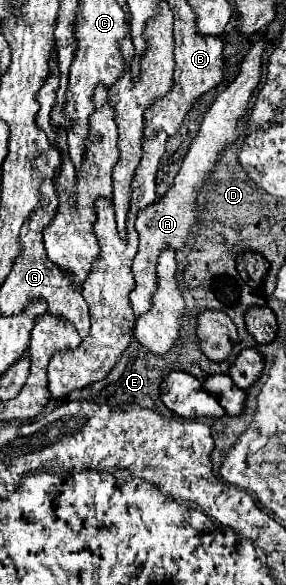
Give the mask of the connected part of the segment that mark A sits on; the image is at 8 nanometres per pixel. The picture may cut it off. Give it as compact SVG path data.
M259 40L247 52L247 56L245 56L245 60L241 64L239 76L217 96L213 106L207 110L207 114L205 114L205 118L201 122L201 130L195 136L195 140L191 142L189 152L187 152L187 156L183 160L181 172L177 174L175 184L171 186L171 190L161 200L157 200L153 206L147 206L137 214L135 230L139 234L139 252L133 258L133 266L131 266L131 272L135 276L135 290L129 296L135 316L145 314L151 308L151 296L153 296L155 288L157 288L155 268L157 268L159 252L163 248L167 248L167 246L175 248L175 250L185 246L187 236L191 232L191 224L197 222L197 204L195 204L197 188L199 188L201 182L205 182L209 178L221 150L227 144L237 140L237 120L243 116L243 112L247 108L247 100L253 94L253 90L257 88L259 78L261 78L261 54L263 54L263 50L265 50L265 42Z

